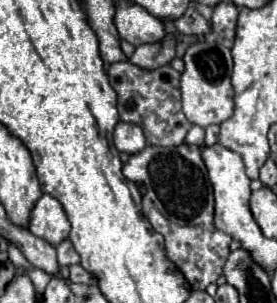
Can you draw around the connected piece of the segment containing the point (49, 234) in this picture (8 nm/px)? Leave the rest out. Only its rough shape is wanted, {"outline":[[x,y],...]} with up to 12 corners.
{"outline":[[43,194],[29,232],[57,246],[71,226],[59,200]]}

